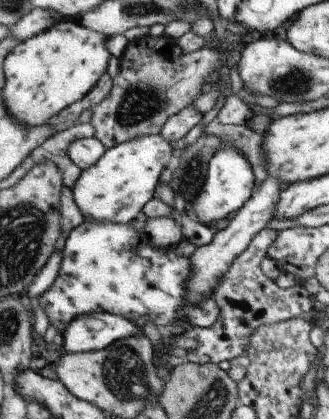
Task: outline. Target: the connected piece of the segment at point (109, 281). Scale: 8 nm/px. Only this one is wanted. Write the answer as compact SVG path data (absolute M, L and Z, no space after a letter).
M90 220L69 230L65 247L62 251L62 265L56 281L39 299L39 306L49 319L49 326L56 326L60 337L78 318L78 316L113 313L136 321L142 316L148 316L156 326L170 326L179 323L183 327L210 327L220 318L221 309L214 298L206 298L202 304L194 306L188 302L186 280L194 272L191 256L179 256L173 248L154 248L152 240L146 232L138 232L128 224Z

